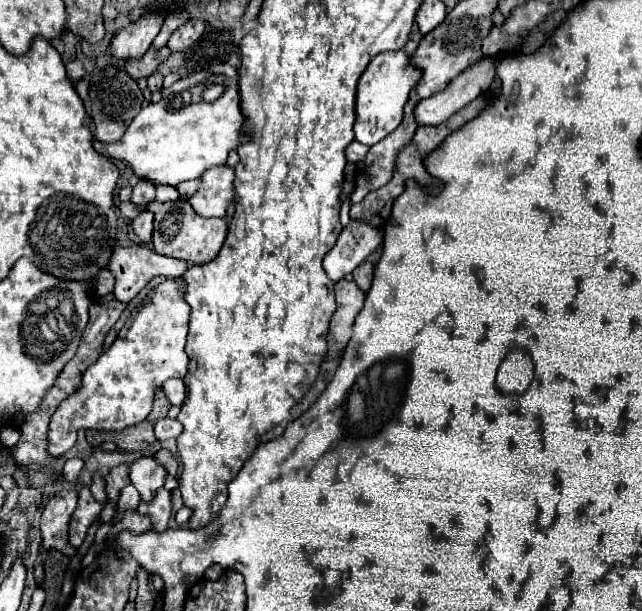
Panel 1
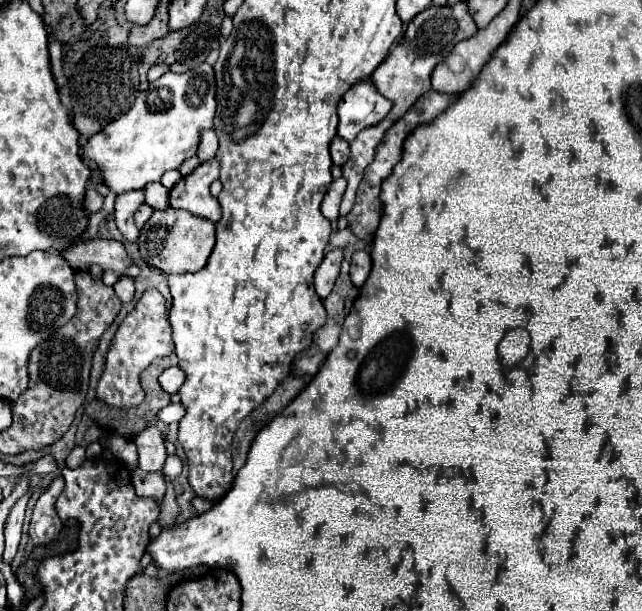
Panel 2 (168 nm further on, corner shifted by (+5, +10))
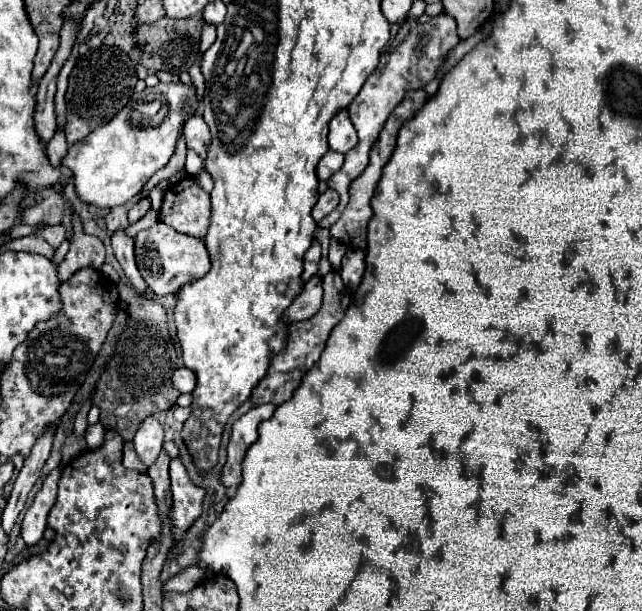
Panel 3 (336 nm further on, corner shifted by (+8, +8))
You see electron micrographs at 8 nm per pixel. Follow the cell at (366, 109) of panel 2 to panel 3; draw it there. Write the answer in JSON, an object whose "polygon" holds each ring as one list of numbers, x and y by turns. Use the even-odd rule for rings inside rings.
{"polygon":[[343,109,329,123,329,149,345,155,355,145,357,145,357,131,351,119,347,117,347,109]]}

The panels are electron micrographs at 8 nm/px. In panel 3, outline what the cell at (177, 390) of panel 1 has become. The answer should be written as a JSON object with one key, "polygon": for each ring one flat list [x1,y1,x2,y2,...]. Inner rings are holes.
{"polygon":[[187,367,177,369,175,375,173,375,173,385,175,385,181,393,191,393,191,391,195,389,195,383,197,383,195,373,193,373,191,369,187,369]]}

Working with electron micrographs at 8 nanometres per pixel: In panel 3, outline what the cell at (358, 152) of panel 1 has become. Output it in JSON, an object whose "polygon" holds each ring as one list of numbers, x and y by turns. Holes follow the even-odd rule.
{"polygon":[[329,151,315,167,315,175,319,181,327,181,343,163,343,155,341,153,335,153,335,151]]}

